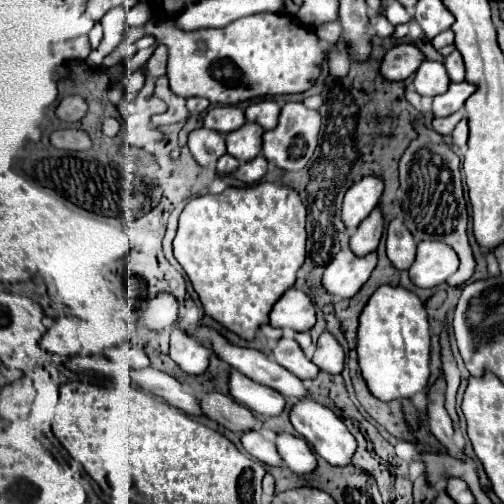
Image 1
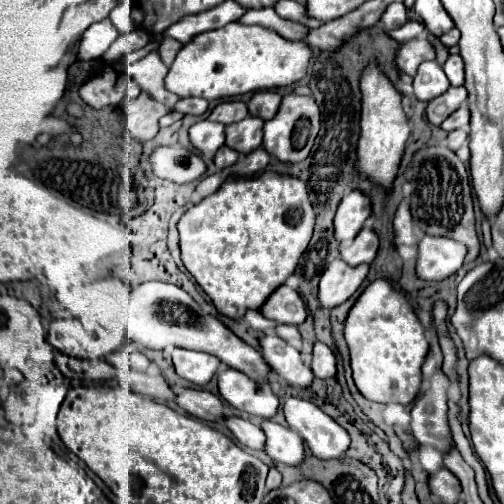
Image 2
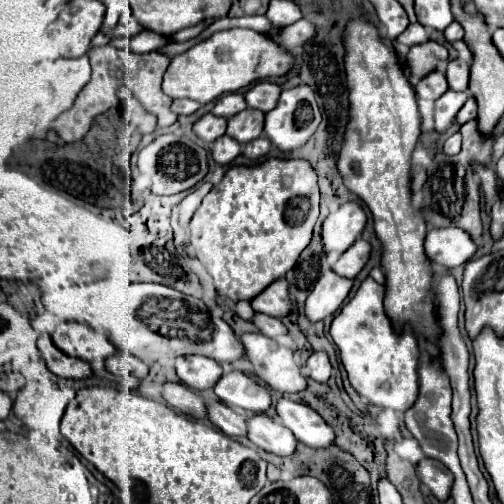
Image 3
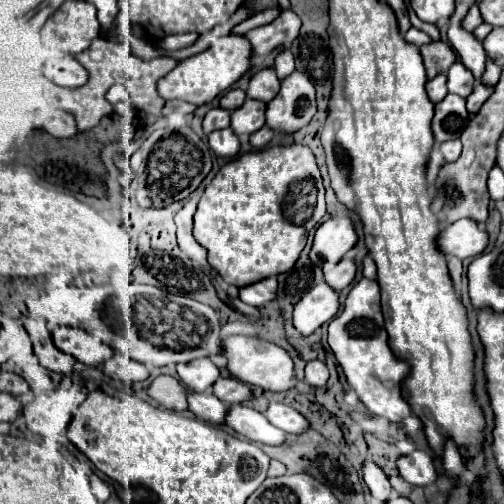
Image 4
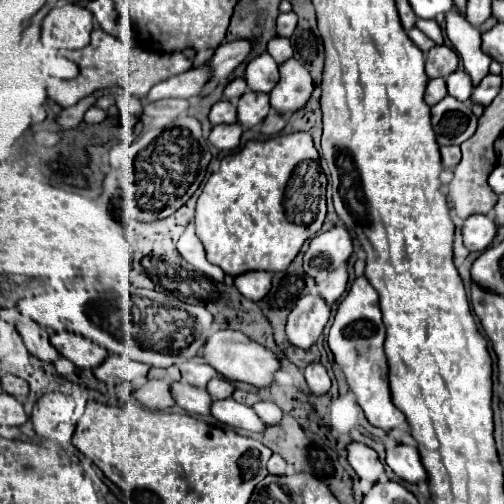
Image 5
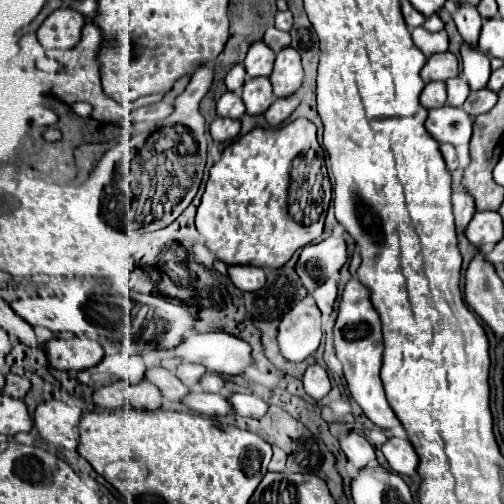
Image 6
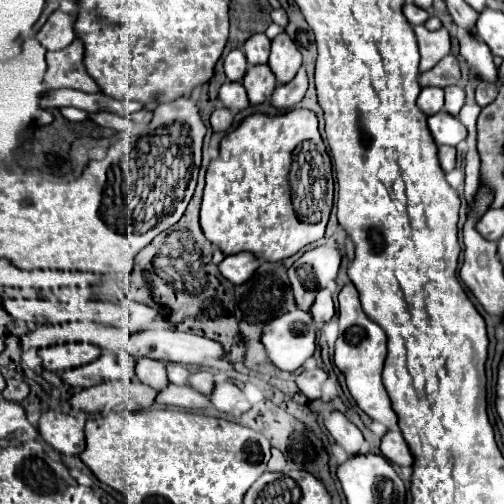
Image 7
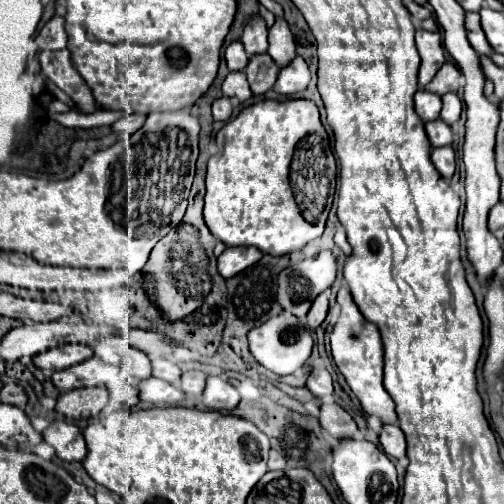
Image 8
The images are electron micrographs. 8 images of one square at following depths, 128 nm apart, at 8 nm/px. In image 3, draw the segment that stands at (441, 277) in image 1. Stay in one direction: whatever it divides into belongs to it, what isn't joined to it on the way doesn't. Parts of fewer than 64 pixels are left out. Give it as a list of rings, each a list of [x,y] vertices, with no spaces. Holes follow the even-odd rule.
[[[434,228],[426,234],[424,250],[432,264],[450,270],[466,264],[474,256],[476,244],[466,232],[460,232],[458,228]]]

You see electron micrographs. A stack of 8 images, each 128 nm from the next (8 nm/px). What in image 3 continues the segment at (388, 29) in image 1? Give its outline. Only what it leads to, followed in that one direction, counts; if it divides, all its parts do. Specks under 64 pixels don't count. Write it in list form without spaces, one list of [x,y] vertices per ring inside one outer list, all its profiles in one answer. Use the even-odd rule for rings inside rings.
[[[410,24],[400,36],[398,36],[398,42],[402,46],[412,46],[412,44],[420,44],[420,42],[426,42],[428,40],[428,30],[422,26],[422,24]]]

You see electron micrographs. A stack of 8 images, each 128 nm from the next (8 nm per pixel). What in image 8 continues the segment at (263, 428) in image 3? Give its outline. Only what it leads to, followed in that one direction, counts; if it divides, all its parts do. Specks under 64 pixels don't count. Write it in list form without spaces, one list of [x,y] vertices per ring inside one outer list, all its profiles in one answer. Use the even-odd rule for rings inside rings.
[[[148,378],[138,382],[138,390],[140,390],[140,400],[150,404],[176,404],[186,398],[186,394],[180,388],[160,378]]]

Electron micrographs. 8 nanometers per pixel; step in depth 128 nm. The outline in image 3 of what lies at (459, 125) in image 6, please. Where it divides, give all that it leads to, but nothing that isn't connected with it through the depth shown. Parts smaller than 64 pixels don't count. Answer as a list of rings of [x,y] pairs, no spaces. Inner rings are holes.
[[[448,90],[444,92],[438,100],[436,100],[436,132],[446,132],[446,128],[450,124],[454,124],[454,116],[458,112],[460,106],[464,106],[468,94],[466,92],[454,92],[454,90]]]

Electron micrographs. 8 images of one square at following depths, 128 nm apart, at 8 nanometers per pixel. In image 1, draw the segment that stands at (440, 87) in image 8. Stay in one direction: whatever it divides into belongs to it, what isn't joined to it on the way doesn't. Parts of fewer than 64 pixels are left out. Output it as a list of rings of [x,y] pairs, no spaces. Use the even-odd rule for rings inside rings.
[[[398,44],[386,52],[380,64],[380,74],[388,82],[406,80],[408,76],[412,76],[418,70],[422,60],[424,56],[414,44]]]

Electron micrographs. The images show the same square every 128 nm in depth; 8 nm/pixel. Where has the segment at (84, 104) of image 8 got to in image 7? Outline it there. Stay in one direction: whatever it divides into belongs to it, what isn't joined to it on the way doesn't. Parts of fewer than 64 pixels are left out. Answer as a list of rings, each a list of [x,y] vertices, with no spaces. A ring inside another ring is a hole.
[[[76,38],[68,48],[58,52],[46,52],[48,70],[44,74],[44,88],[74,88],[82,92],[100,92],[94,78],[84,66],[84,44]]]

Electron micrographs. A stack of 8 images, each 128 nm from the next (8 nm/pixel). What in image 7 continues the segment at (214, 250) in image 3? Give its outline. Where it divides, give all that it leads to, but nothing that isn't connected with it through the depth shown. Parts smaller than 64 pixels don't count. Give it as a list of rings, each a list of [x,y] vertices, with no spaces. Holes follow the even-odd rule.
[[[294,108],[294,110],[290,110],[290,112],[282,114],[282,116],[254,114],[254,116],[248,116],[236,130],[226,134],[222,144],[220,144],[220,156],[210,162],[208,172],[206,172],[206,188],[204,188],[204,196],[202,196],[202,208],[200,208],[200,226],[202,226],[204,236],[212,244],[216,244],[224,252],[224,256],[232,256],[232,254],[238,254],[238,252],[252,252],[254,256],[258,256],[264,262],[280,262],[280,260],[290,258],[292,254],[296,254],[306,244],[312,244],[312,242],[320,240],[324,236],[324,228],[326,228],[324,216],[326,216],[326,222],[328,222],[328,216],[330,216],[330,210],[332,210],[332,194],[334,194],[330,158],[326,154],[326,148],[324,148],[324,154],[320,152],[320,148],[316,148],[316,144],[320,146],[320,140],[322,138],[320,138],[320,132],[318,132],[316,114],[312,110],[306,110],[306,108]]]

